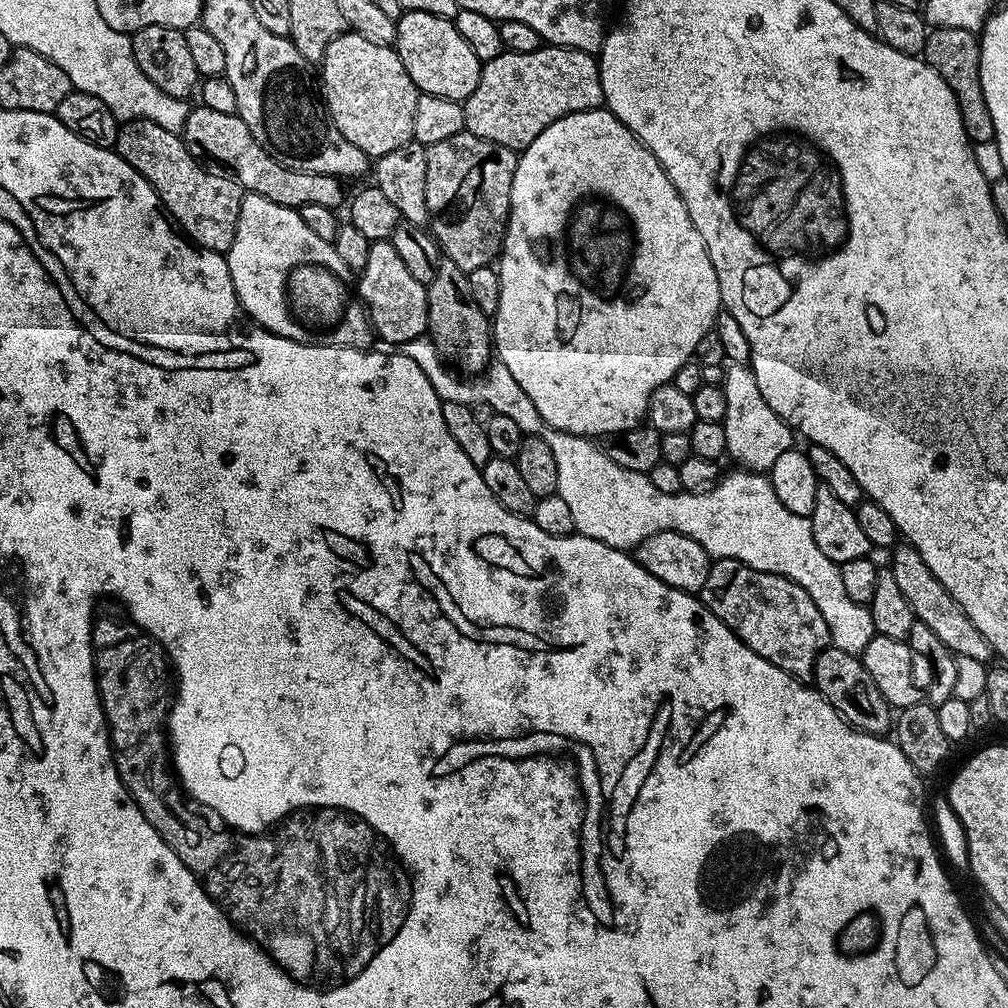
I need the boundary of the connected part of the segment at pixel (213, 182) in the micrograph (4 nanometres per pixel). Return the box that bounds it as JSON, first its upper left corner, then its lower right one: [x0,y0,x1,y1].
[115,120,245,254]

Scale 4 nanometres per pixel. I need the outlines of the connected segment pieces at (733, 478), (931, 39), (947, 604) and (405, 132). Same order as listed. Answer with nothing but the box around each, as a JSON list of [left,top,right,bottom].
[[402,335,877,656],[923,28,995,145],[890,542,994,664],[318,30,418,158]]

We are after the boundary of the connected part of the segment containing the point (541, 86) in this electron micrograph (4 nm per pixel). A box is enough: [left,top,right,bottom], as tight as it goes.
[463,46,603,150]

